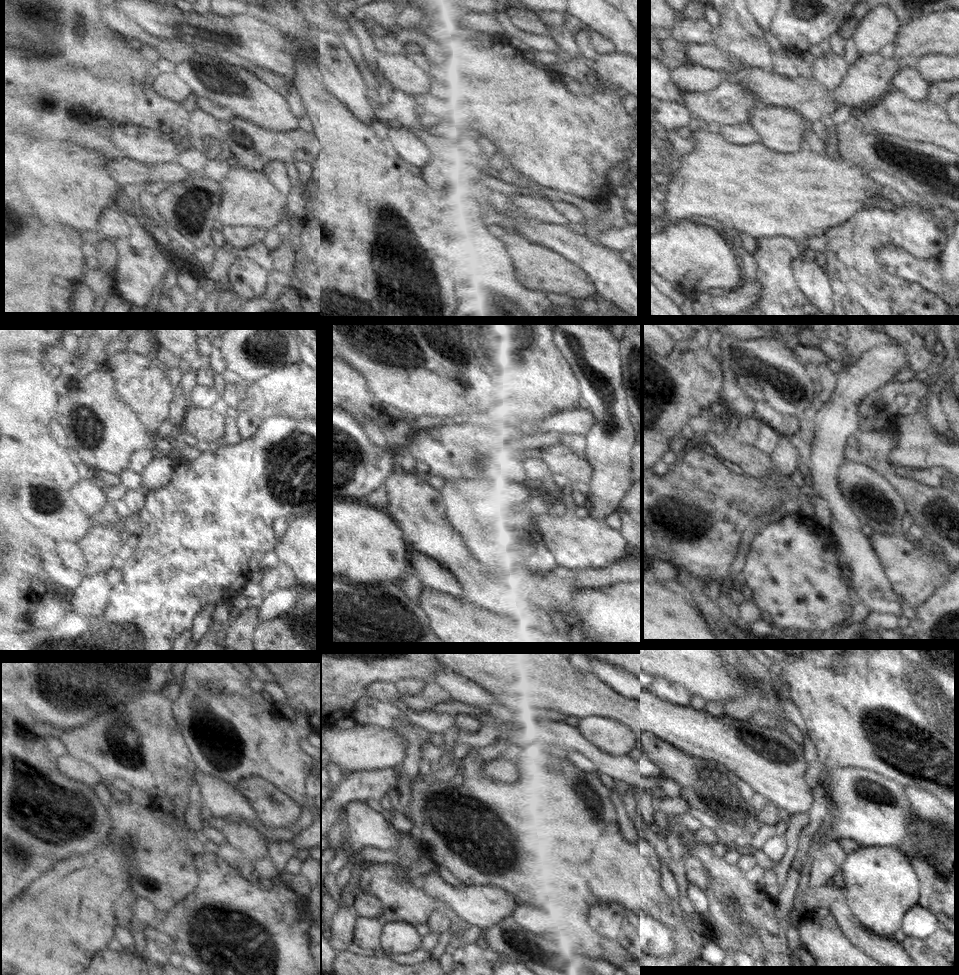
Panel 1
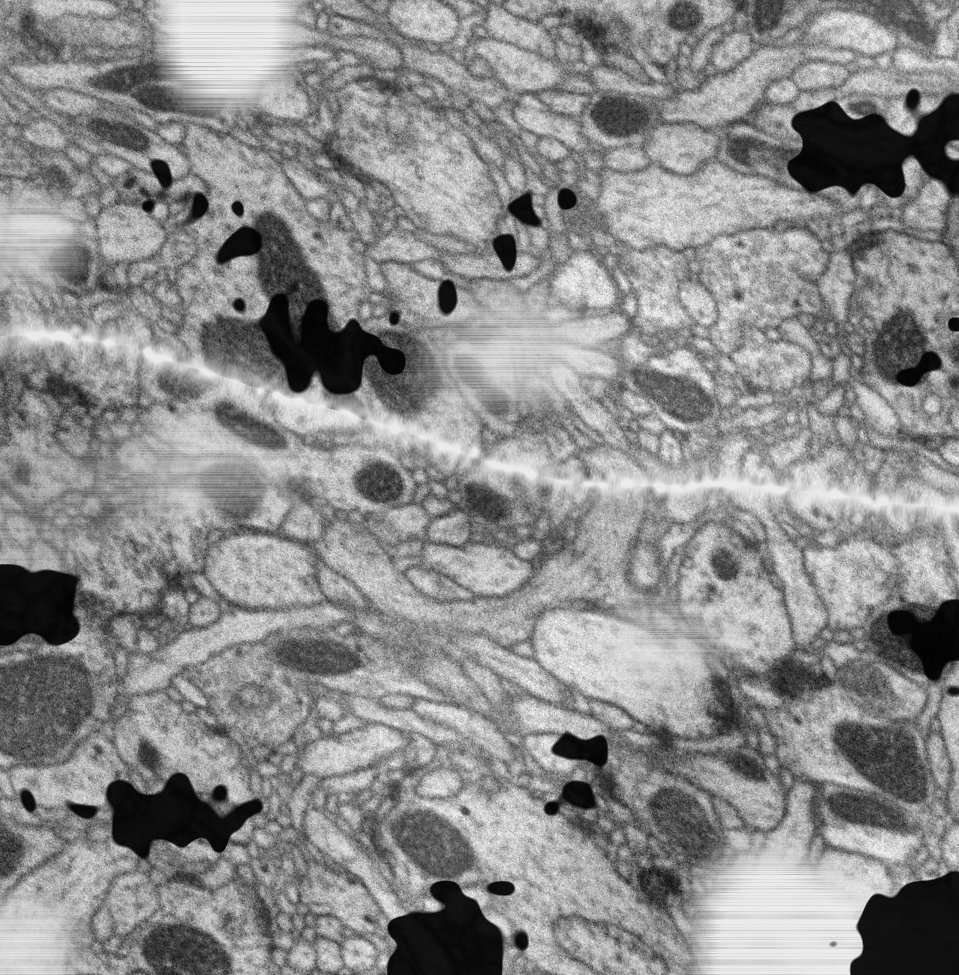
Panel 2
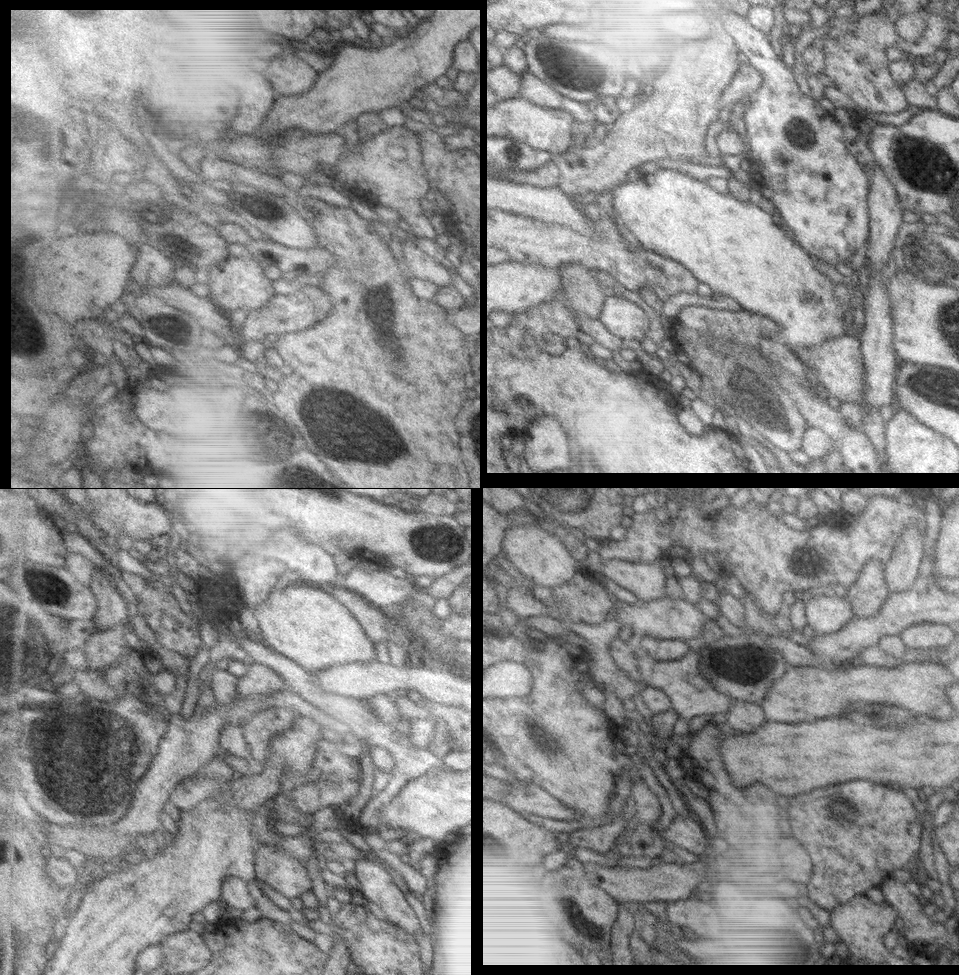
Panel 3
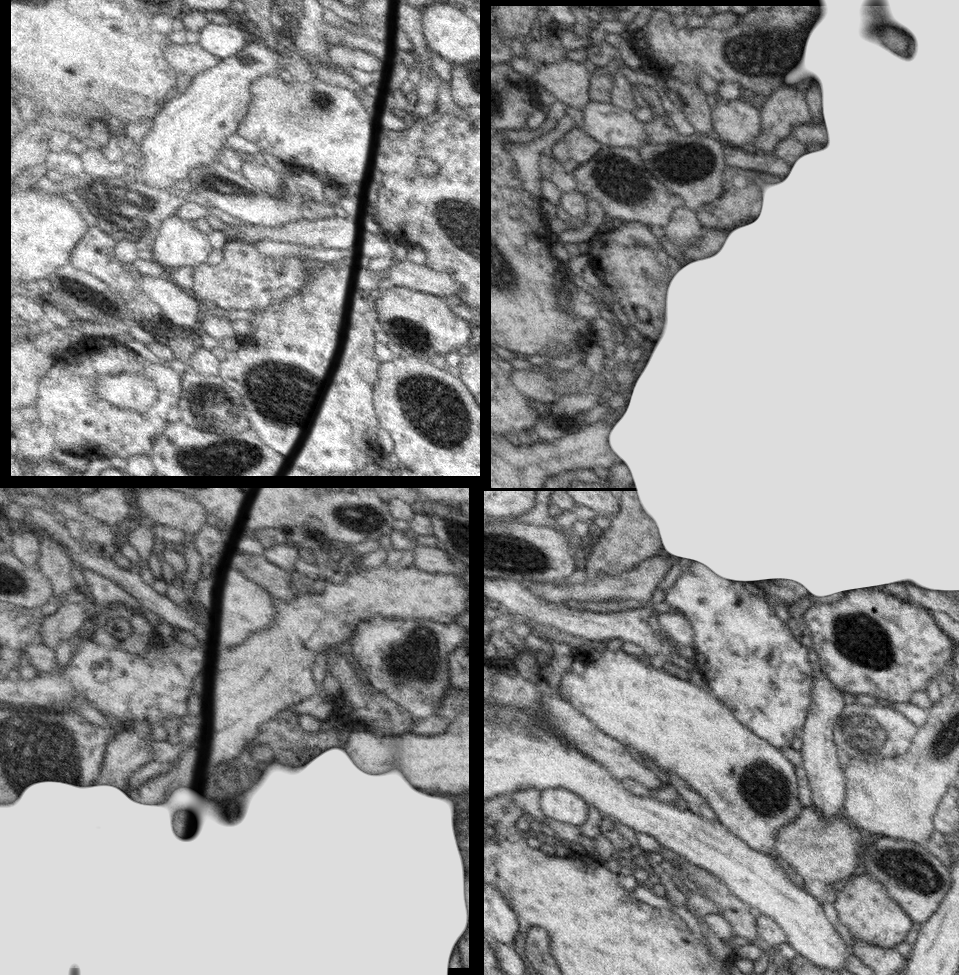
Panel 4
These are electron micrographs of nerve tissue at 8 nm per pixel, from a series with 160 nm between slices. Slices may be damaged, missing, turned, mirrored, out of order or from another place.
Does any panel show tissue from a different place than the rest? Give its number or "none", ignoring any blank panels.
none

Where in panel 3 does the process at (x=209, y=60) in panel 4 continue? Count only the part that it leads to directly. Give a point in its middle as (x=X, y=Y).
(x=258, y=96)

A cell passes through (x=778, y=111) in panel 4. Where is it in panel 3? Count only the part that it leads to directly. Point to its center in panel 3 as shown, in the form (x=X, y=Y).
(x=870, y=592)

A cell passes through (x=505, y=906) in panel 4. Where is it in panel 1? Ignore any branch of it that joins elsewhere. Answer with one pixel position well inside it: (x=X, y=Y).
(x=484, y=906)

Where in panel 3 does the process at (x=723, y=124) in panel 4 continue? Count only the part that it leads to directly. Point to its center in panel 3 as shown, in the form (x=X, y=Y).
(x=827, y=615)

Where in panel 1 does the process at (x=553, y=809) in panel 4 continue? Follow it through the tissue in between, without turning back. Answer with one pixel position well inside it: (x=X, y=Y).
(x=618, y=739)

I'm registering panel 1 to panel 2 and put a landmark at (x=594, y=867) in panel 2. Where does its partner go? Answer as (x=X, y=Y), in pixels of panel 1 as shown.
(x=635, y=852)

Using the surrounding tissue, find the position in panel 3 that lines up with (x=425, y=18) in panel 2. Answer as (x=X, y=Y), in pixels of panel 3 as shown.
(x=535, y=562)

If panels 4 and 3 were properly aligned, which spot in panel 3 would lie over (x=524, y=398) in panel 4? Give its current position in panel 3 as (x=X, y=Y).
(x=594, y=893)

